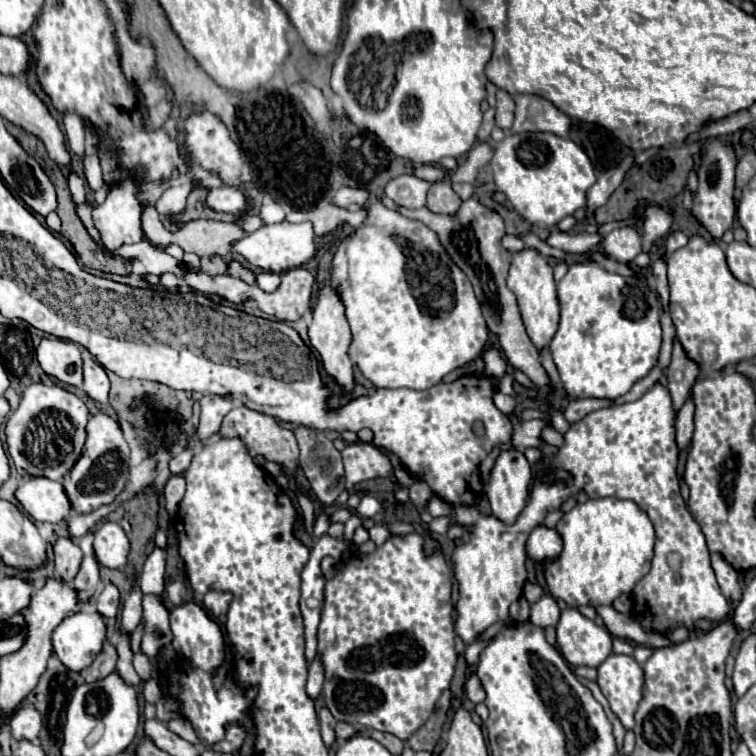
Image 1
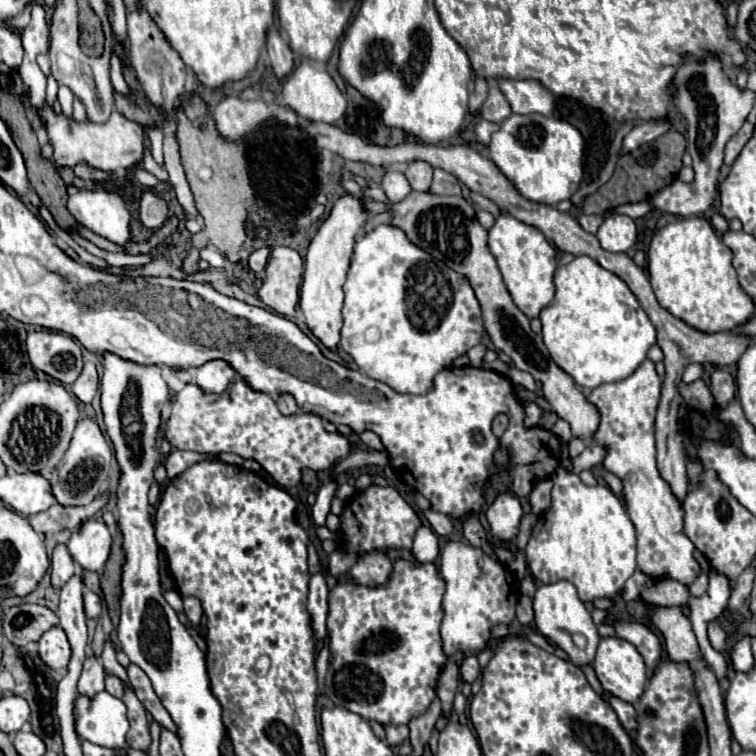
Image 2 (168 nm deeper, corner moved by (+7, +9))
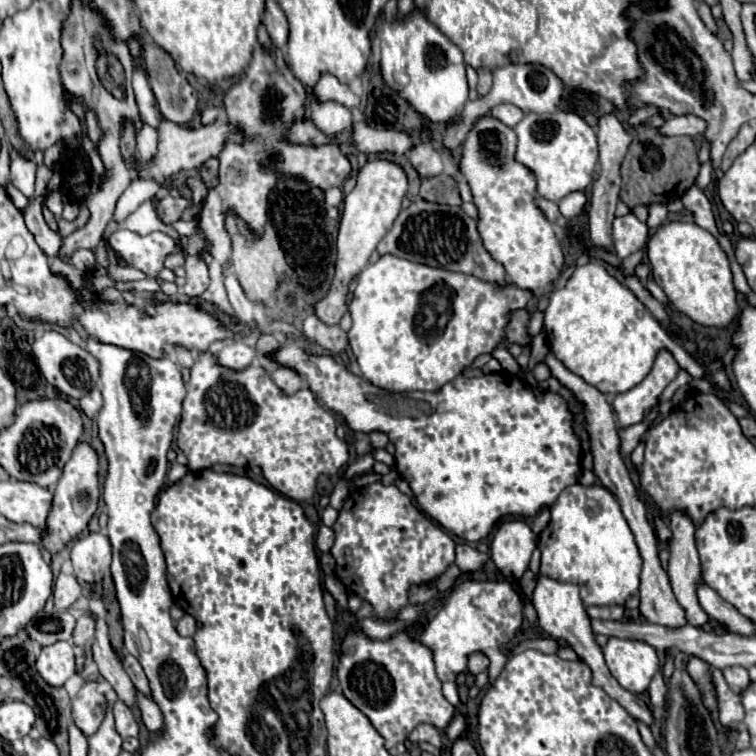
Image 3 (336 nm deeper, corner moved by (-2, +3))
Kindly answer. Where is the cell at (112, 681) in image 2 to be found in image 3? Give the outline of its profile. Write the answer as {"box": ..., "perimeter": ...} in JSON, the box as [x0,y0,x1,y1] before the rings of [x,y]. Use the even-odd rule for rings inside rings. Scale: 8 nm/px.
{"box":[113,701,139,737],"perimeter":[[[117,701],[113,707],[113,715],[115,715],[115,729],[121,737],[137,737],[139,735],[137,721],[125,703]]]}

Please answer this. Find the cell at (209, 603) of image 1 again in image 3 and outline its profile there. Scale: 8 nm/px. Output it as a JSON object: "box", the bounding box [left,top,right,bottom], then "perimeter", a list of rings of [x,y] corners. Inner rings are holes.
{"box":[177,615,197,637],"perimeter":[[[183,615],[179,621],[177,621],[177,633],[183,635],[183,637],[191,637],[193,633],[197,631],[197,623],[191,615]]]}

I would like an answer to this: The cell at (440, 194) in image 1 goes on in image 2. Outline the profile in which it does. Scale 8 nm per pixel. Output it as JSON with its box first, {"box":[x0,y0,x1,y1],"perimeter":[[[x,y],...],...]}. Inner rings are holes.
{"box":[404,161,432,193],"perimeter":[[[414,161],[404,169],[406,179],[410,181],[414,191],[422,191],[428,193],[430,185],[432,185],[432,167],[424,161]]]}

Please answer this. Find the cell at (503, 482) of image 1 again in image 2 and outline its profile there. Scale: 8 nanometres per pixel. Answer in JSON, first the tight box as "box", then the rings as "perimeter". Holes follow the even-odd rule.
{"box":[486,491,522,541],"perimeter":[[[510,491],[498,493],[496,499],[492,501],[492,505],[486,509],[486,519],[490,523],[490,529],[492,529],[494,537],[498,537],[502,541],[510,541],[516,537],[520,517],[522,517],[520,501]]]}

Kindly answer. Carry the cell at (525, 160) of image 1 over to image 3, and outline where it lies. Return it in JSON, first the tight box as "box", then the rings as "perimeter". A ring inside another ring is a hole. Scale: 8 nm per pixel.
{"box":[515,111,597,201],"perimeter":[[[555,111],[555,113],[527,113],[519,125],[515,127],[517,133],[517,161],[527,165],[537,177],[537,193],[545,199],[559,201],[571,191],[583,191],[593,181],[593,169],[597,163],[597,137],[595,131],[575,113],[569,111]]]}

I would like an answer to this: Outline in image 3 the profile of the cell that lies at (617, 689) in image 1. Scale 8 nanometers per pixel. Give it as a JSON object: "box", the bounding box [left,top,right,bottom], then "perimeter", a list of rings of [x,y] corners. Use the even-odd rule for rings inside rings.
{"box":[603,637,661,693],"perimeter":[[[609,637],[603,647],[603,657],[611,675],[631,693],[643,693],[651,677],[661,669],[657,651],[637,639]]]}

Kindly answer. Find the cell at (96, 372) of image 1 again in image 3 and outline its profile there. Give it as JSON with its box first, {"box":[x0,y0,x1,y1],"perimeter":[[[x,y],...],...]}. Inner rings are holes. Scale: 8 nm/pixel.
{"box":[81,389,103,419],"perimeter":[[[93,389],[89,395],[85,395],[85,397],[81,399],[81,411],[83,411],[89,419],[97,417],[97,413],[101,411],[101,407],[103,407],[103,397],[101,397],[99,389]]]}

